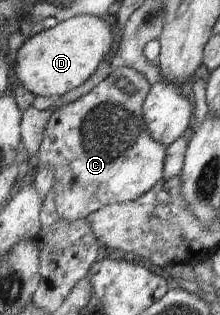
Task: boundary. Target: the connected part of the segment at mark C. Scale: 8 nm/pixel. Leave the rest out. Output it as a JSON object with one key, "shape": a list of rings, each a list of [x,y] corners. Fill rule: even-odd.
{"shape":[[[128,66],[117,67],[90,92],[54,111],[46,125],[45,135],[37,154],[37,167],[53,172],[51,190],[61,219],[70,222],[82,220],[106,205],[135,201],[152,190],[152,187],[163,178],[167,147],[151,137],[141,116],[143,102],[150,89],[149,80],[136,72],[136,69]],[[119,78],[125,78],[132,85],[135,90],[134,96],[116,87]]]}

